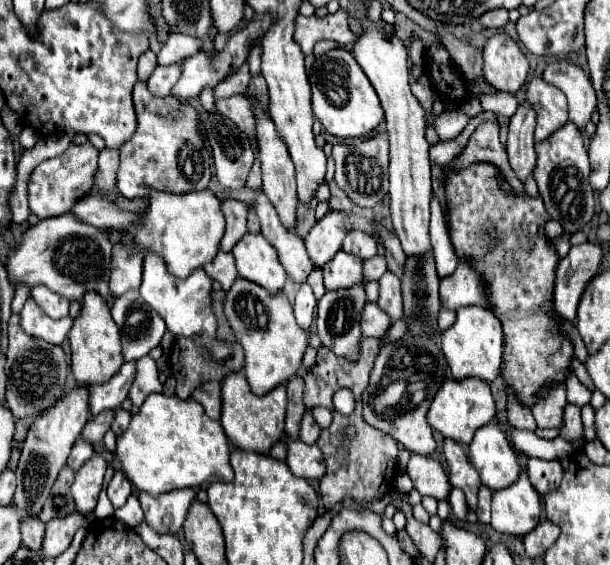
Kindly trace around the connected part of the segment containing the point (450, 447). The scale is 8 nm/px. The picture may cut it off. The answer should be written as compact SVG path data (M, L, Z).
M454 440L444 442L444 454L448 462L448 474L450 474L450 484L454 488L460 488L466 494L468 508L476 512L476 502L478 502L478 490L482 486L478 470L470 464L468 452L464 450L462 444Z

